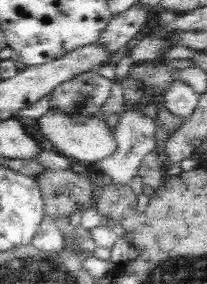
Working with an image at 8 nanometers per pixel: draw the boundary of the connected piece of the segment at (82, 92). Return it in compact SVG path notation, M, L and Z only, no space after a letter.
M97 70L82 73L53 90L49 101L49 110L52 113L69 115L69 117L94 117L101 111L103 103L109 99L111 86L112 80L105 79L104 76L98 74Z

